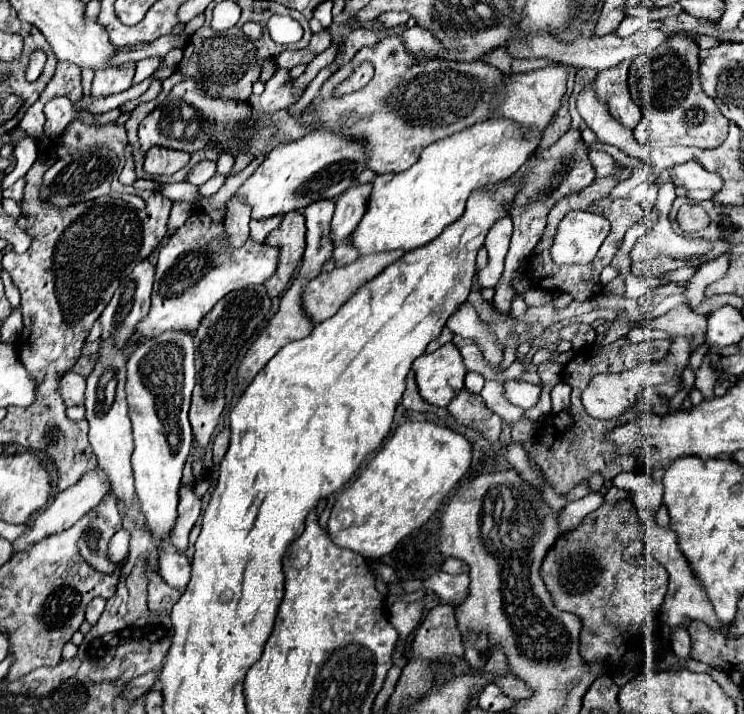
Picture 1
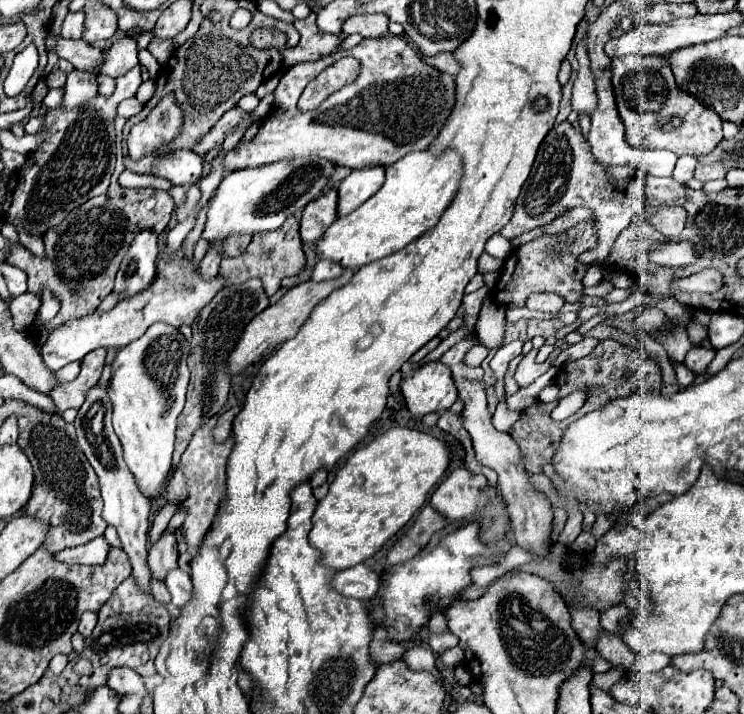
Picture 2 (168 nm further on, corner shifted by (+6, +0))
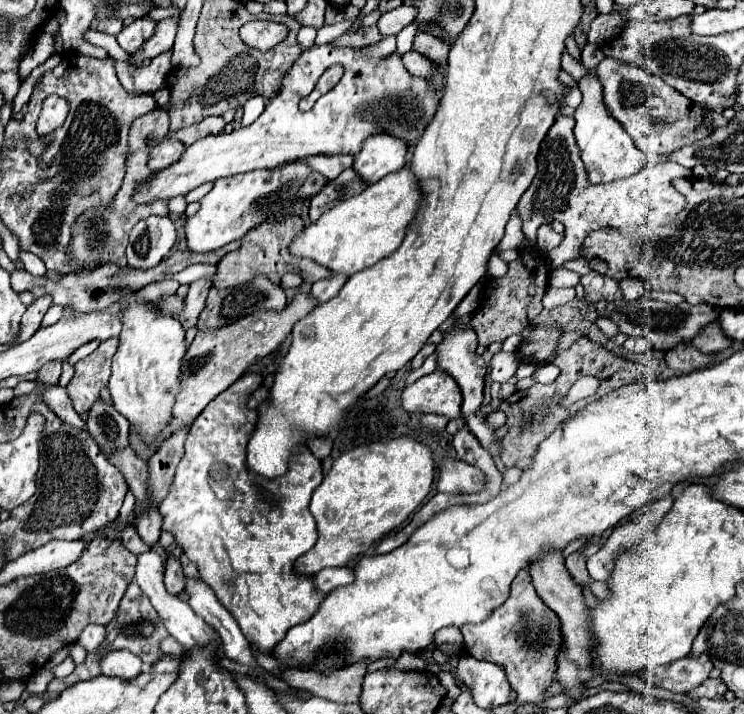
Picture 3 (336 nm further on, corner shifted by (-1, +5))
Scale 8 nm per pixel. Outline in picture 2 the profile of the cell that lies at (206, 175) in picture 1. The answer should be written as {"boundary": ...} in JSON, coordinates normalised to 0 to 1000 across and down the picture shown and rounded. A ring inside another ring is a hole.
{"boundary":[[[237,210],[215,218],[204,230],[204,246],[223,249],[237,261],[258,261],[269,249],[272,221],[258,210]]]}

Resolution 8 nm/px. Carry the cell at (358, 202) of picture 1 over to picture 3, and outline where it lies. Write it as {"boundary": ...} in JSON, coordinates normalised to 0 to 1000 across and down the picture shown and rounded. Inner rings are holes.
{"boundary":[[[501,189],[488,200],[483,217],[477,217],[474,237],[483,248],[499,259],[517,245],[539,237],[544,231],[547,200],[526,189]]]}

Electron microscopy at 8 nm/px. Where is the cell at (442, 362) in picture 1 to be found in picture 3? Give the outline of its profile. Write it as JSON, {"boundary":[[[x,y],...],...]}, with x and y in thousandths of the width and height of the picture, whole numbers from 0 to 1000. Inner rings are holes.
{"boundary":[[[582,520],[542,548],[542,573],[555,578],[590,578],[603,587],[620,581],[620,548],[598,520]]]}

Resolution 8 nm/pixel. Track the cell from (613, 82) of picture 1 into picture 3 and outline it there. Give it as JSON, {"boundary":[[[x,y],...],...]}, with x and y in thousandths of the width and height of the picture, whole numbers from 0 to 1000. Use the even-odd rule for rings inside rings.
{"boundary":[[[789,60],[781,71],[781,91],[789,97],[789,105],[778,113],[784,141],[773,155],[773,169],[776,169],[773,192],[776,192],[776,203],[781,209],[781,223],[789,234],[789,245],[792,245],[794,256],[829,254],[843,245],[851,245],[853,239],[862,239],[864,234],[899,225],[897,217],[886,217],[886,214],[870,217],[870,214],[859,211],[853,206],[853,197],[848,195],[848,189],[843,189],[837,183],[837,178],[832,175],[832,169],[821,167],[816,150],[810,150],[810,119],[805,116],[805,105],[802,105],[802,91],[808,88],[810,80],[813,80],[813,74],[800,60]]]}

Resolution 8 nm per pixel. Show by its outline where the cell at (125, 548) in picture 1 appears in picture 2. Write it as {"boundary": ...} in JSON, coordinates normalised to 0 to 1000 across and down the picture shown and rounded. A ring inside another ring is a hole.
{"boundary":[[[132,751],[129,756],[121,756],[118,762],[89,768],[83,773],[75,773],[73,782],[83,790],[140,790],[145,779],[148,762],[140,751]]]}

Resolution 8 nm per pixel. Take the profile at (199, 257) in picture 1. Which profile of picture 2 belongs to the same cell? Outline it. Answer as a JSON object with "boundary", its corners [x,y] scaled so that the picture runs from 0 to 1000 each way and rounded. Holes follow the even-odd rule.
{"boundary":[[[226,347],[218,350],[218,359],[212,364],[212,381],[215,387],[210,389],[207,398],[202,398],[196,406],[188,412],[159,423],[151,434],[132,440],[129,434],[121,443],[105,445],[105,448],[91,448],[89,454],[81,454],[70,459],[59,476],[59,482],[51,487],[59,513],[70,521],[81,518],[83,513],[110,504],[118,493],[129,487],[164,487],[167,482],[175,482],[177,476],[188,473],[204,454],[210,451],[223,451],[234,459],[242,459],[245,454],[258,454],[266,437],[301,403],[301,392],[296,387],[288,387],[285,392],[269,392],[261,367],[247,367],[245,364],[245,347],[239,350],[237,361],[228,364]],[[220,373],[231,373],[223,378]]]}

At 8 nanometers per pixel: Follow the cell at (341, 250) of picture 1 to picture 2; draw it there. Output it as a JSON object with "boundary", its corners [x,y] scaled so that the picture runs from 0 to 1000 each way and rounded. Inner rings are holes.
{"boundary":[[[427,364],[422,381],[419,381],[419,395],[433,395],[433,392],[449,392],[460,384],[462,378],[454,370],[441,370],[441,364]]]}

